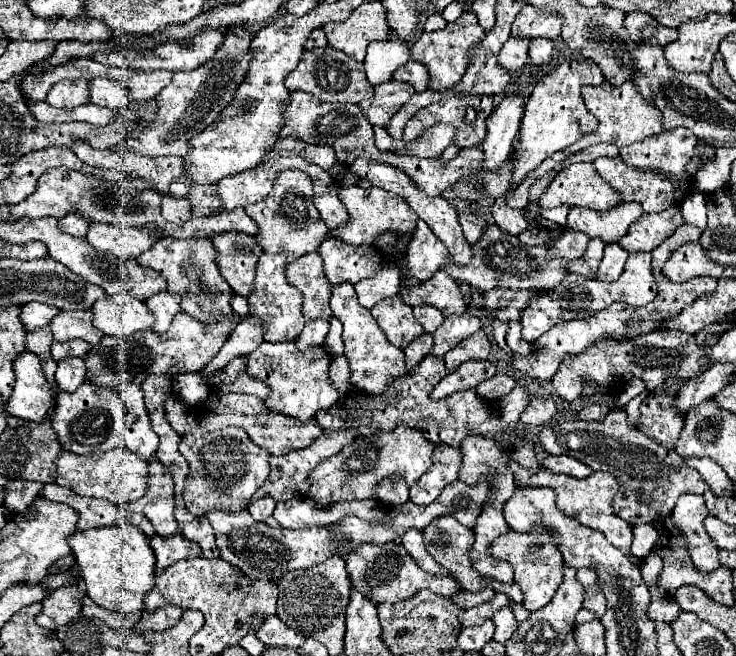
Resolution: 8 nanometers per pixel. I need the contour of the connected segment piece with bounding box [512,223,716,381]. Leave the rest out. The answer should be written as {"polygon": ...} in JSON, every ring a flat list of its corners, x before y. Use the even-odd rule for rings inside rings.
{"polygon":[[684,223,666,241,662,241,662,245,658,245,658,249,652,251,652,275,654,275,654,279,656,279,656,283,660,287,658,287,656,299,650,305,646,305,646,307,630,307,626,303,612,303,608,309,598,311,590,319,584,319,584,321,562,321,562,323,554,325,550,331,546,331,542,337,538,337,532,343,532,351,526,357,512,355,512,369,520,371,526,377,538,379,538,381,550,381,556,375,556,371,558,371,558,367,560,367,564,357,572,357,572,355,584,353,590,345,598,343,600,337,624,341,624,339,632,339,632,337,638,337,638,335,648,335,648,333,652,333,656,329,662,329,662,325,670,317,676,317,686,305,692,305,698,297,710,295,716,289,716,279,712,279,712,277,696,277,696,279,690,279,690,281,684,281,684,283,672,283,672,281,668,281,662,275,662,265,668,261,670,253,674,249,678,249,680,245,688,243,688,241,698,241,700,235,702,235,702,231,698,227,692,227,692,225]]}

